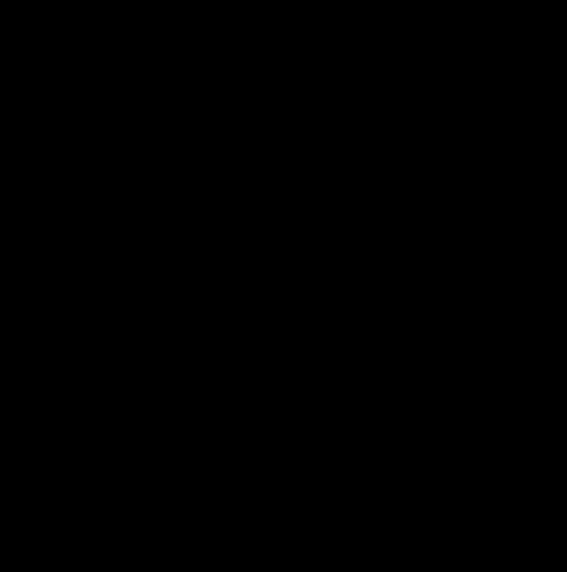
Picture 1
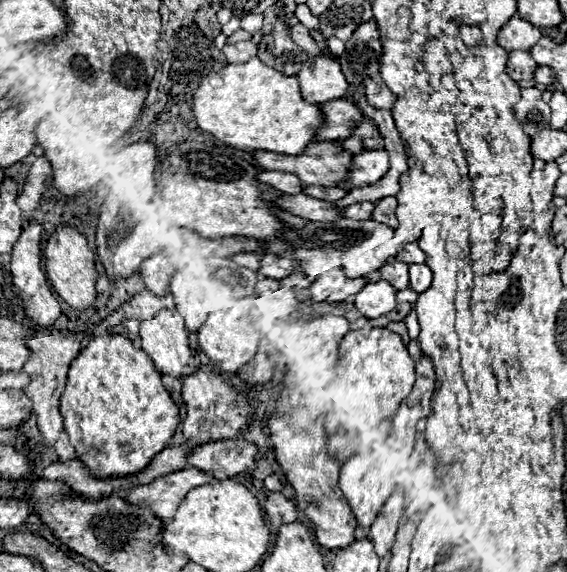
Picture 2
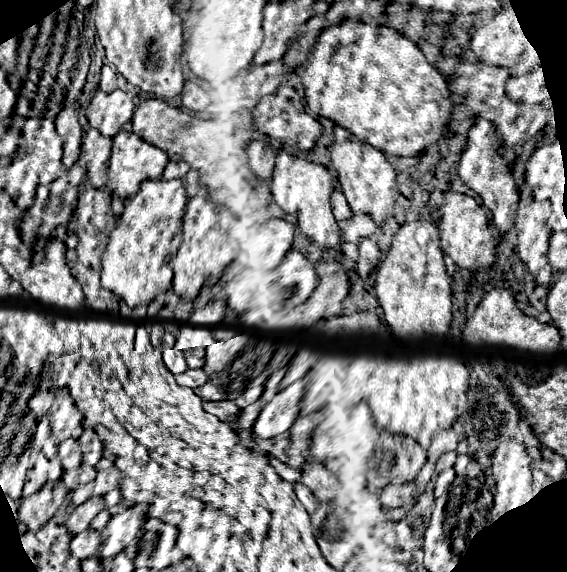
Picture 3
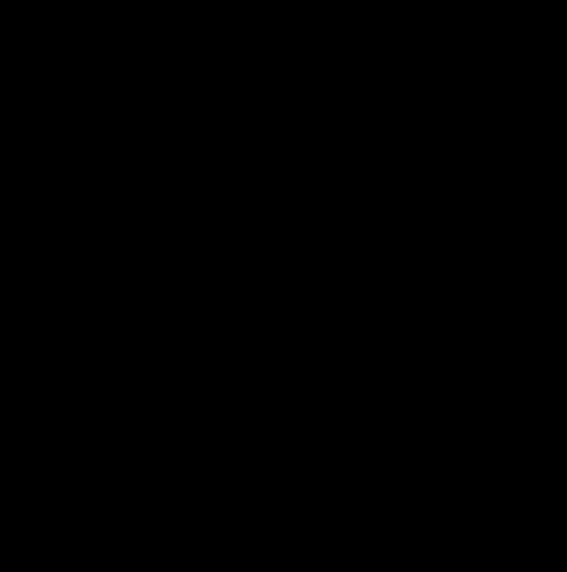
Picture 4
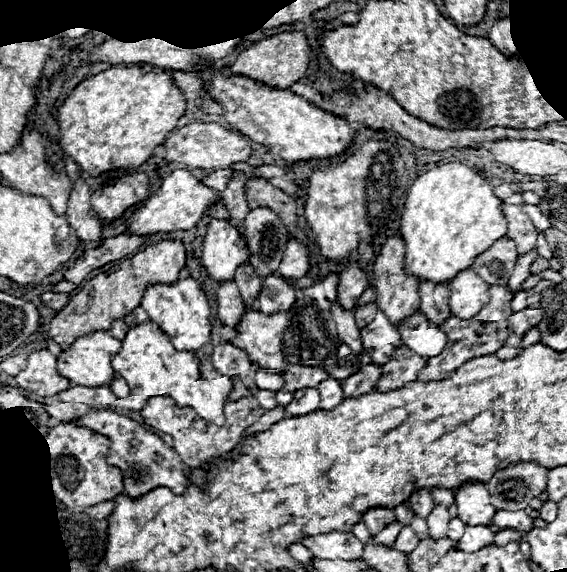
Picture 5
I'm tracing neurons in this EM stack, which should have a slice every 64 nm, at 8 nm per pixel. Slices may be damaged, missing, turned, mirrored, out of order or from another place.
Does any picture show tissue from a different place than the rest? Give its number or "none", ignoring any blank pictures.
none

